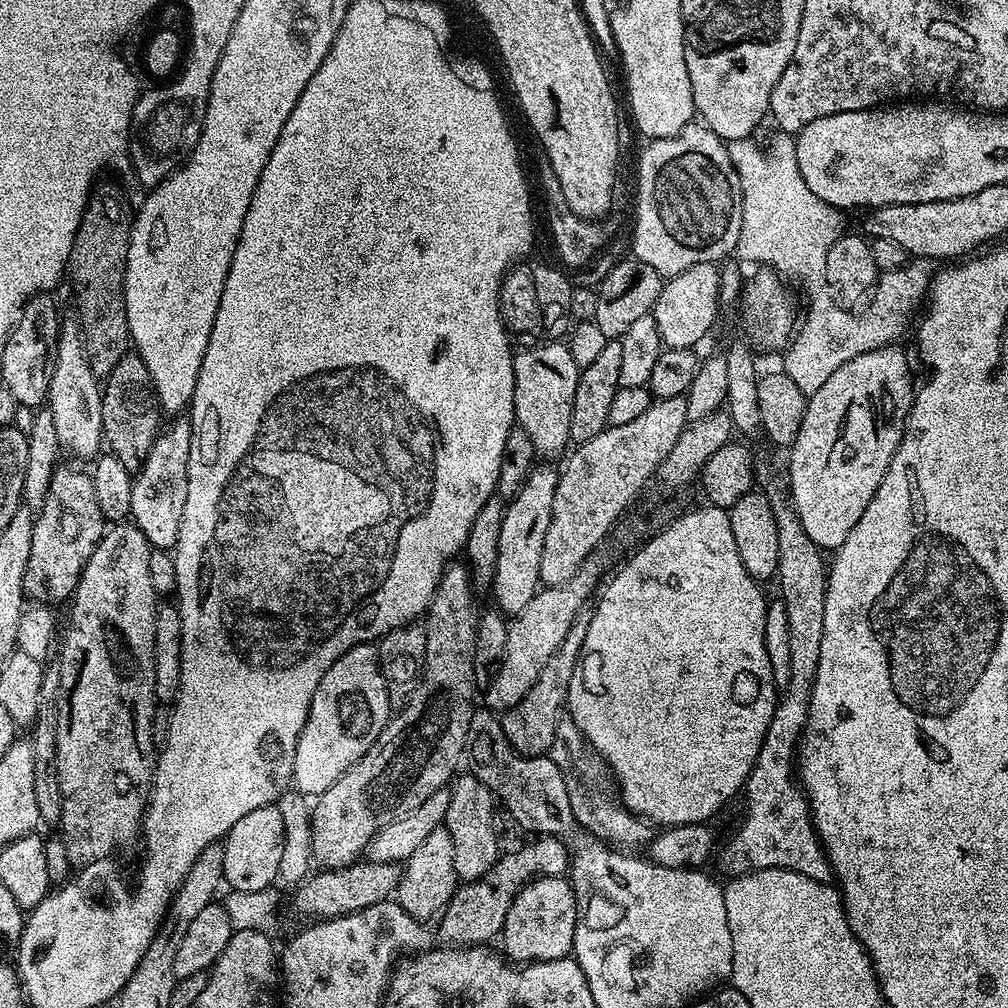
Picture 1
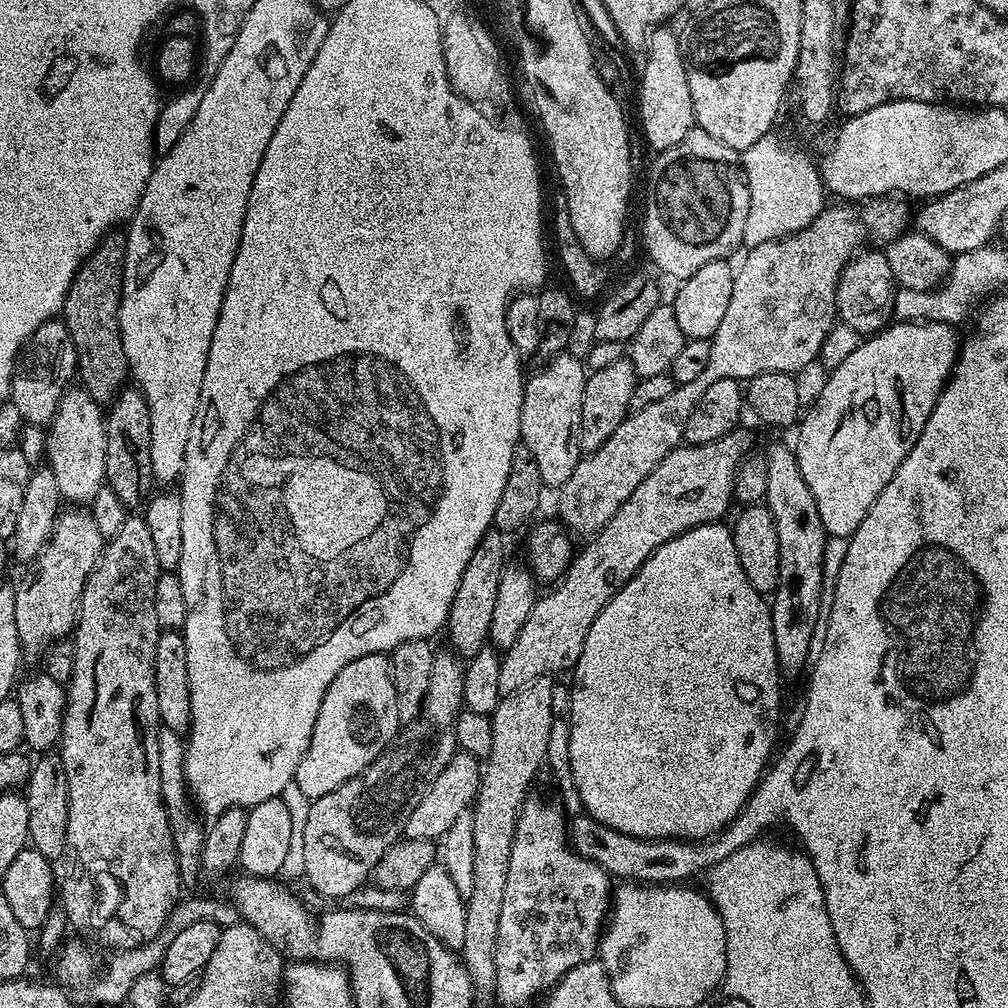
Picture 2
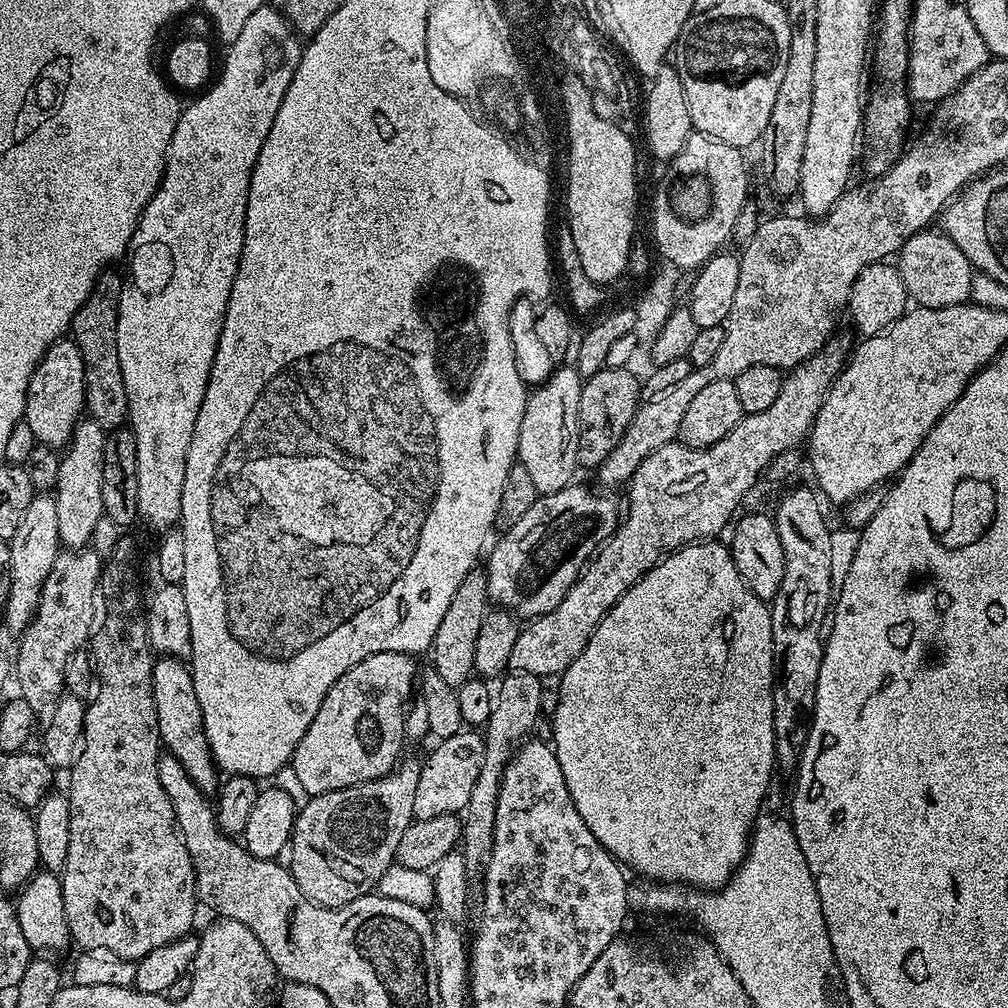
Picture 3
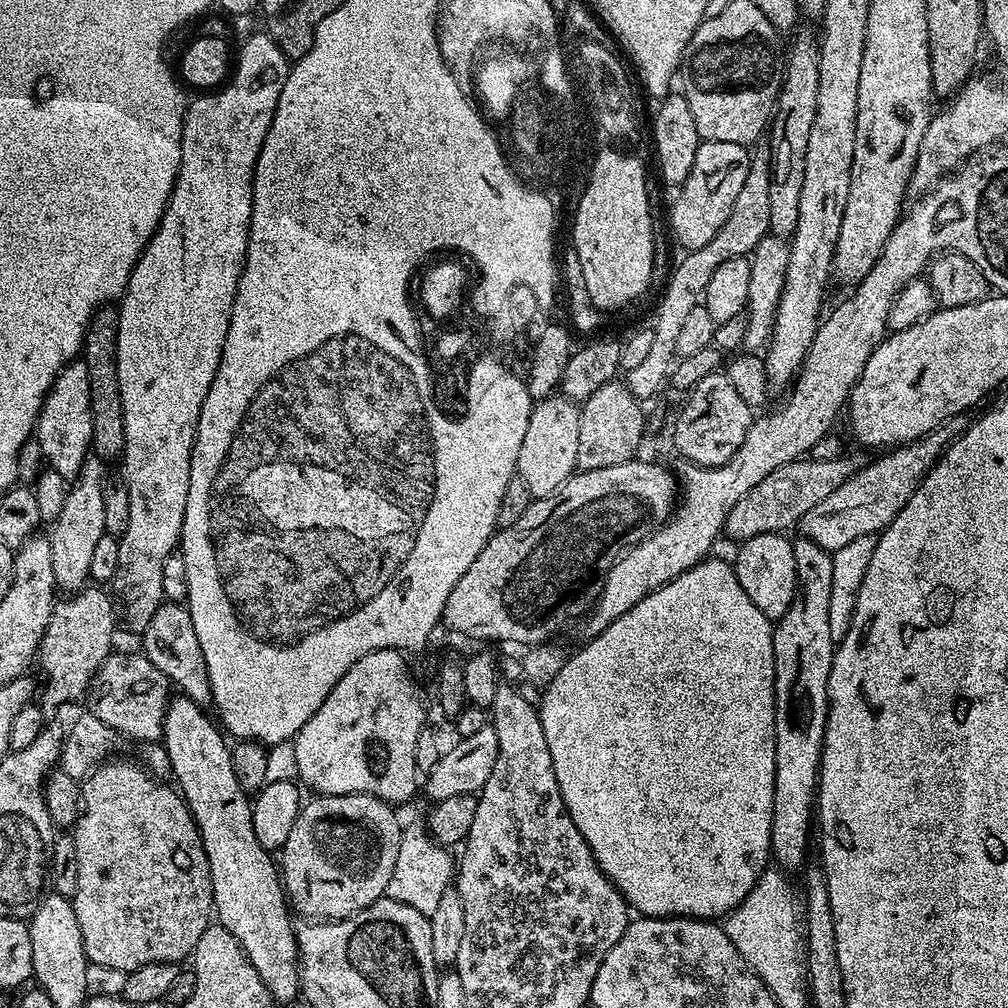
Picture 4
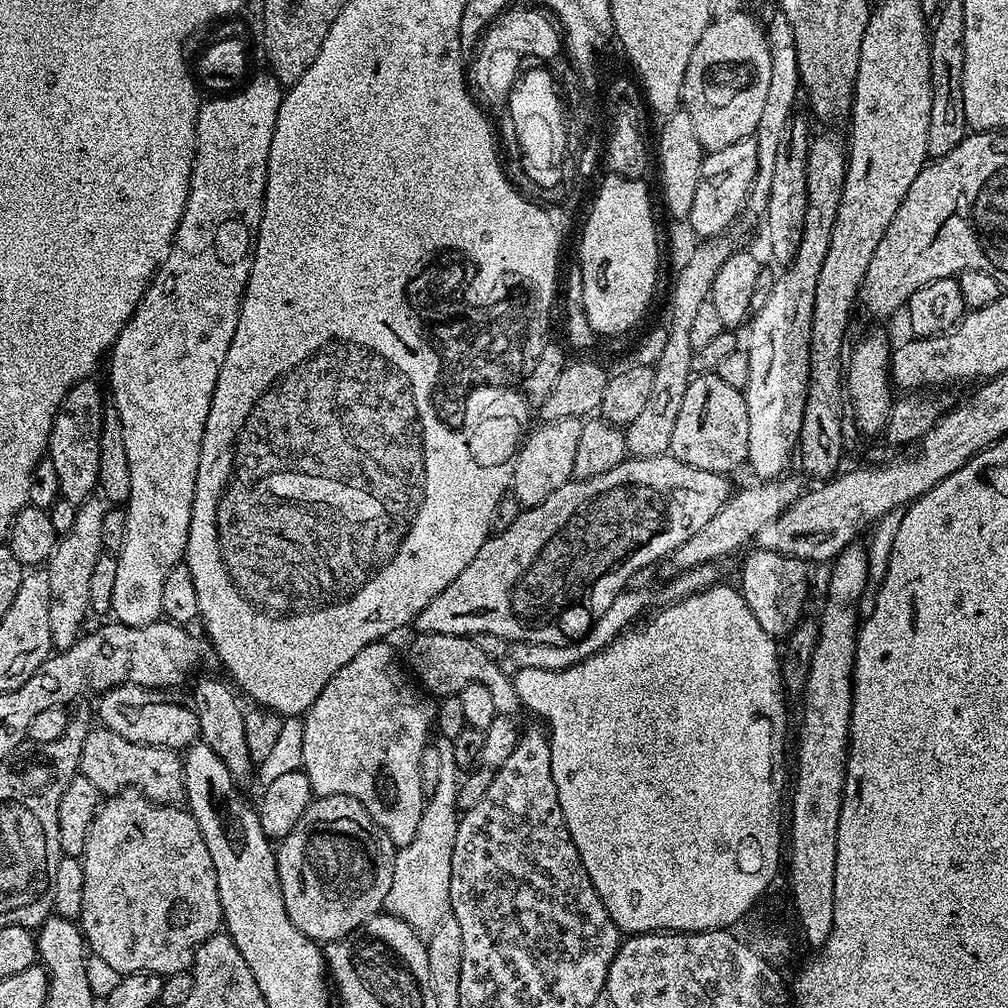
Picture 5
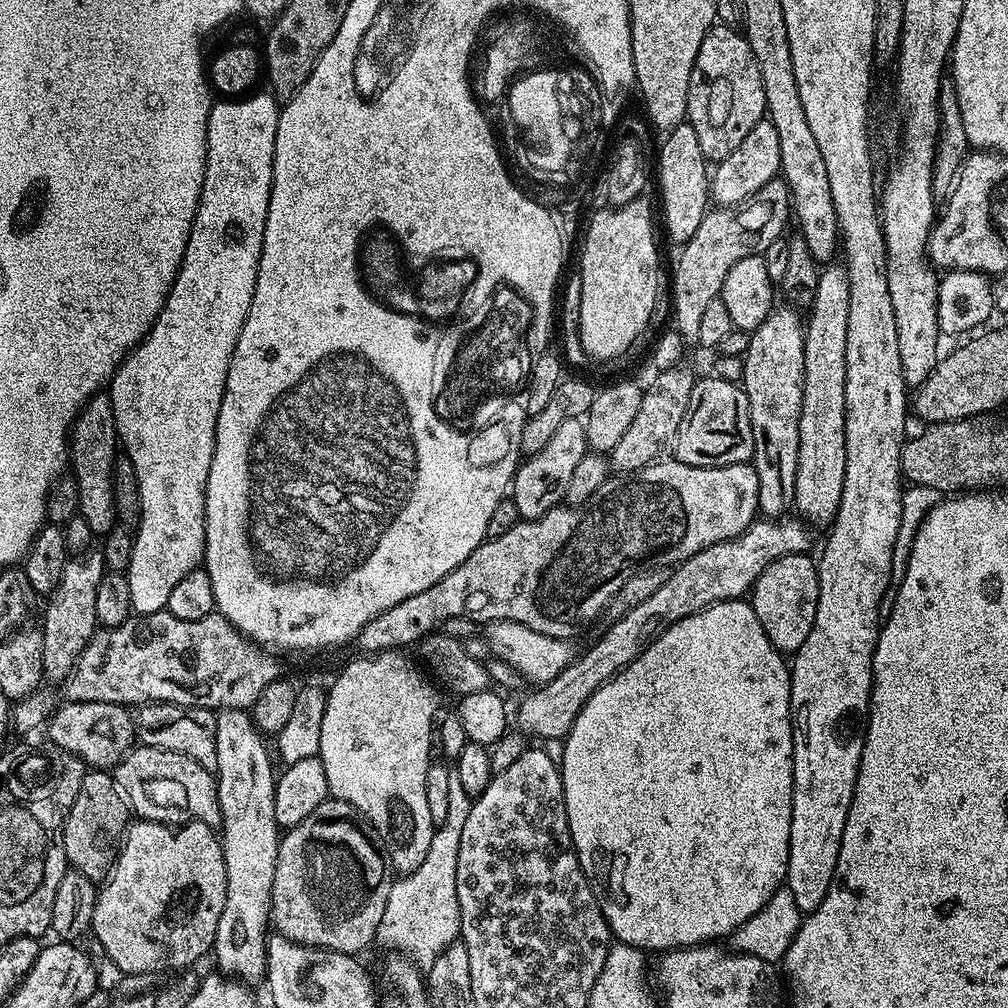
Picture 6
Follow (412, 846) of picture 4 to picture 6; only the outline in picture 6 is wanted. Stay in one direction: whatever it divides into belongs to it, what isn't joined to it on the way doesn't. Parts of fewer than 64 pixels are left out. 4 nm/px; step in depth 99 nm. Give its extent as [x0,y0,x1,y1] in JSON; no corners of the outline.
[376,771,472,970]

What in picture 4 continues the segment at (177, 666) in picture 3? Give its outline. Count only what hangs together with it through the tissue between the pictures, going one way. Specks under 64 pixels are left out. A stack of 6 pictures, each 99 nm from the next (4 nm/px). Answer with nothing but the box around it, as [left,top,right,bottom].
[162,695,300,1002]

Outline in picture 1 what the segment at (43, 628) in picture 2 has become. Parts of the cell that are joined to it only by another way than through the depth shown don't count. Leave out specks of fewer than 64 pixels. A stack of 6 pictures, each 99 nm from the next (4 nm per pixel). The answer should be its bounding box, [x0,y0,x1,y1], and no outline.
[23,465,106,600]

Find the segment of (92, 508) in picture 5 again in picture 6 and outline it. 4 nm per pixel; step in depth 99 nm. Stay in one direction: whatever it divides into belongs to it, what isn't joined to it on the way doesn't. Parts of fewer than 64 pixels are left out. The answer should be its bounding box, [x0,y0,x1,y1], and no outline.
[42,550,105,681]

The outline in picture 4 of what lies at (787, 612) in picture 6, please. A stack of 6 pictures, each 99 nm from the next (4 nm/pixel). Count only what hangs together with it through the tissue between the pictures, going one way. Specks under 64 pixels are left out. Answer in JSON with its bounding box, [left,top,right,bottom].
[734,532,796,622]

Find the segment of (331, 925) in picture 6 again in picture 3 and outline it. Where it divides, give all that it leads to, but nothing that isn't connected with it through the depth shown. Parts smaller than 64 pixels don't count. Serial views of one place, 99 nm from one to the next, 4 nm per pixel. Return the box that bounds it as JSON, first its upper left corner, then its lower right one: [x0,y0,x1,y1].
[290,758,420,908]

